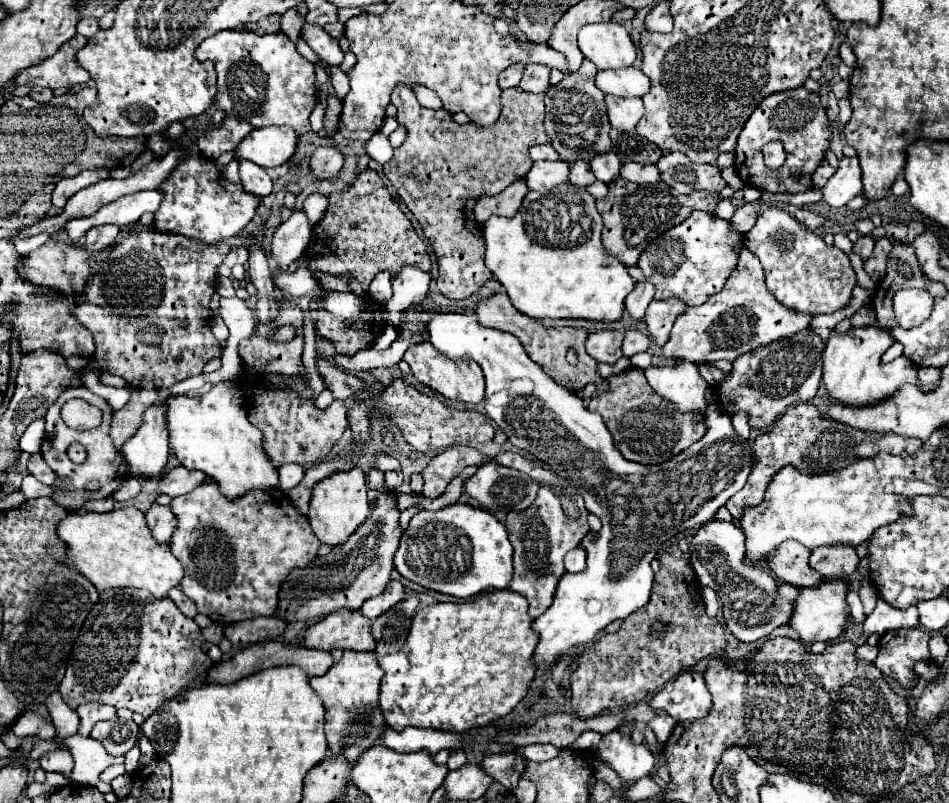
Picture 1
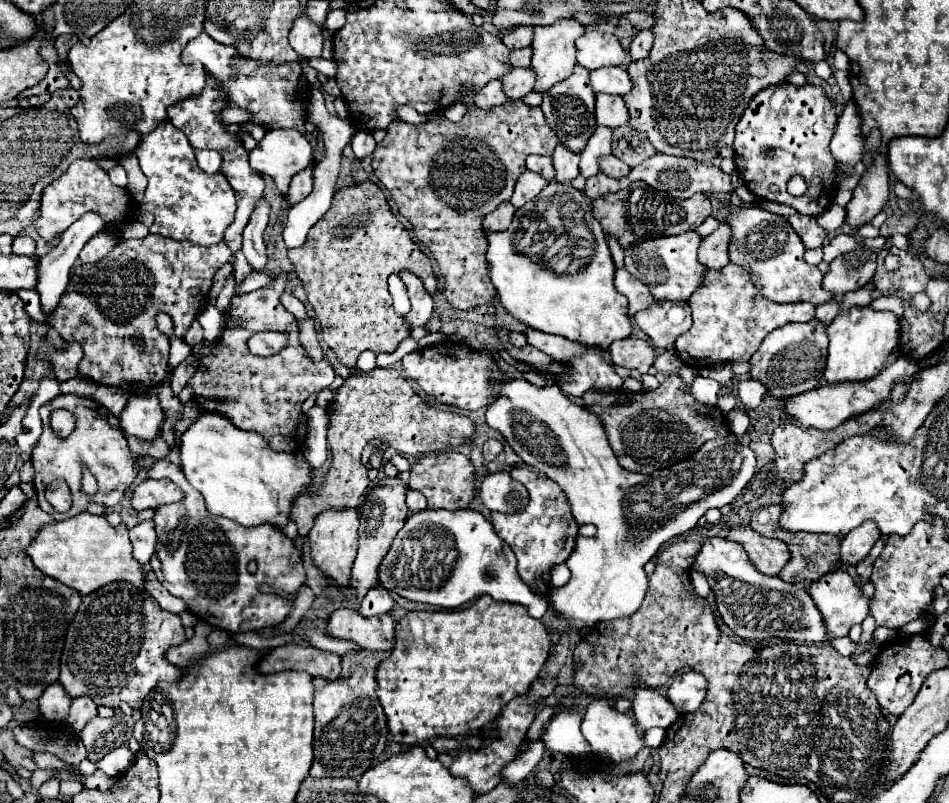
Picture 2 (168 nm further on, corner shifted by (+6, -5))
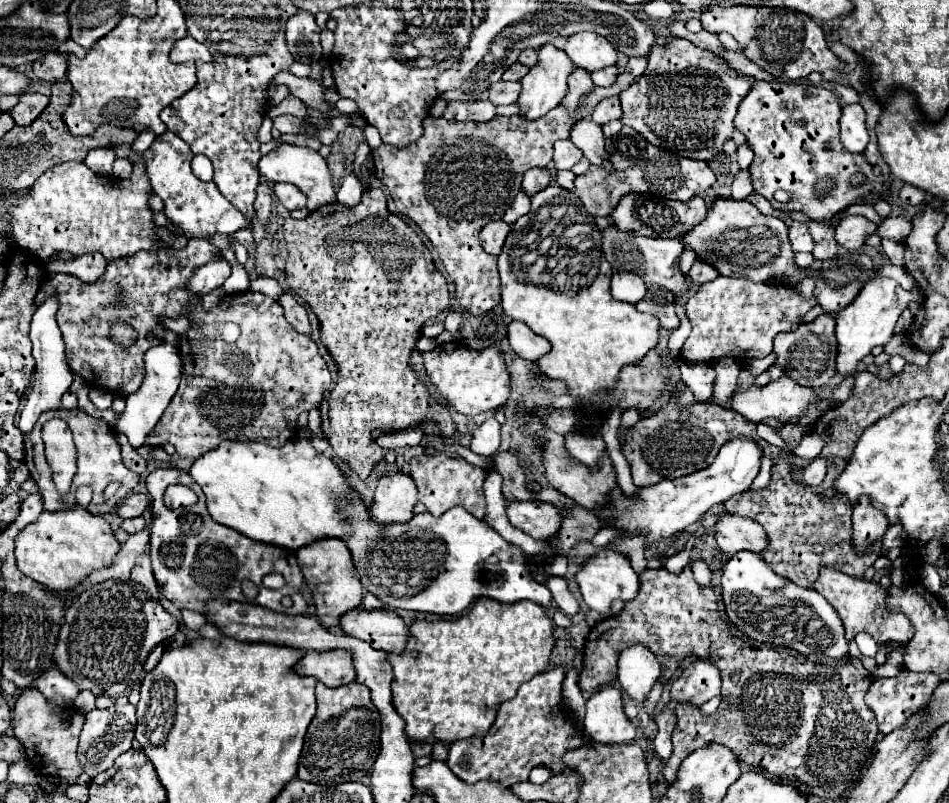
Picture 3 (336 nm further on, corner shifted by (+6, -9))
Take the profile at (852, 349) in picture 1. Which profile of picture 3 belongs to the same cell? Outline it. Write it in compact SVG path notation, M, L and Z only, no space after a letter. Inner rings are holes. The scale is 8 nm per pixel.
M874 275L862 285L858 297L836 315L836 337L838 337L838 345L840 345L836 365L838 365L838 373L842 377L854 375L856 373L856 361L860 361L864 355L868 355L876 345L886 345L892 339L894 325L896 325L900 313L912 301L923 302L923 294L920 294L920 289L915 287L913 291L906 293L894 279L888 279L888 277ZM856 339L862 339L860 341L862 349L858 355L856 355Z

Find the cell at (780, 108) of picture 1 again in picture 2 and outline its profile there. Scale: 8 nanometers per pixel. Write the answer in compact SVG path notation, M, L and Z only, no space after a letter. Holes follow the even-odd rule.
M782 83L782 87L768 87L766 91L760 91L750 101L750 107L744 111L736 127L734 161L740 179L760 199L790 205L798 213L812 217L820 215L836 195L836 185L832 181L836 171L828 147L836 129L836 121L836 109L822 87L794 87L792 83ZM774 89L784 89L782 105L774 103ZM766 149L774 149L774 155L766 157ZM792 175L802 175L806 179L808 191L802 197L794 197L786 191L786 181ZM770 185L776 185L778 193L772 193Z

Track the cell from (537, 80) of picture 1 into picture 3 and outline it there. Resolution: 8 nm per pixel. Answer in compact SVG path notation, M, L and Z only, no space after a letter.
M498 81L490 87L488 99L494 105L510 105L510 103L516 103L520 89L522 89L522 85L516 81Z

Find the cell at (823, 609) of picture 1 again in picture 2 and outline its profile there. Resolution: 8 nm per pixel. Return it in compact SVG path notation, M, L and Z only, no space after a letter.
M842 569L820 577L816 583L812 583L808 587L808 593L810 593L812 601L816 603L820 615L822 615L822 621L824 621L824 627L826 627L826 635L830 639L846 637L848 629L854 623L862 623L862 619L868 615L868 597L862 595L862 591L856 585L856 581Z

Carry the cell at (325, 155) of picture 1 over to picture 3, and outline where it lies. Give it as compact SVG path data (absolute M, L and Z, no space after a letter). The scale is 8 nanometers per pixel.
M276 183L274 185L274 193L276 193L276 197L280 199L280 203L288 211L306 207L306 195L302 195L302 191L298 191L298 187L294 187L290 183Z

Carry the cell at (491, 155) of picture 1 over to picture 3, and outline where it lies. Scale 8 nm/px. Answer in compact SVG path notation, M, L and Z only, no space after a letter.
M630 59L624 73L618 75L618 79L612 83L612 87L598 89L594 87L590 95L582 97L578 101L578 109L572 113L566 107L556 107L554 111L546 113L538 121L526 121L518 115L514 117L494 117L490 123L452 123L442 117L426 117L424 119L424 135L416 141L410 143L408 147L394 147L382 143L378 149L374 149L374 173L376 177L386 185L388 193L394 199L394 205L400 215L410 217L432 241L432 245L438 249L438 255L448 271L448 275L456 283L456 301L472 315L482 315L490 309L494 309L500 303L500 277L498 277L498 267L496 267L496 257L486 255L480 245L478 233L482 227L490 221L502 219L504 211L510 207L514 197L520 193L520 183L526 173L526 169L532 167L548 167L552 161L552 147L558 139L568 139L572 125L582 119L592 115L594 107L612 95L620 95L636 77L642 75L646 69L648 59Z

